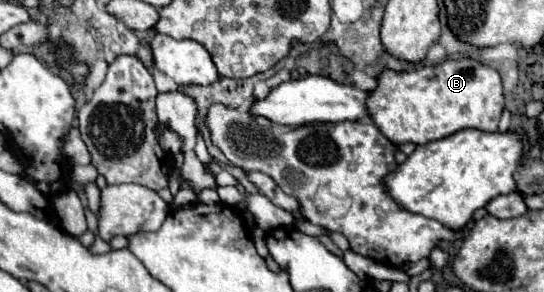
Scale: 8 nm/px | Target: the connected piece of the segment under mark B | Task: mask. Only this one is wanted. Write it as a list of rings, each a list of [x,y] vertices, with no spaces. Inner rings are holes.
[[[459,58],[441,64],[425,64],[415,70],[383,70],[377,86],[367,94],[367,110],[375,126],[393,144],[427,144],[451,136],[463,128],[495,132],[505,108],[501,74],[475,60]]]

